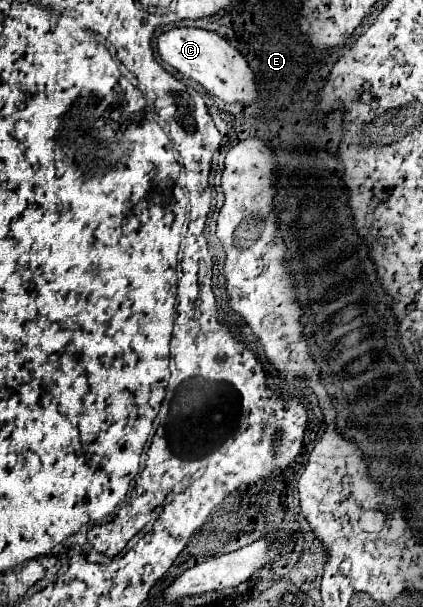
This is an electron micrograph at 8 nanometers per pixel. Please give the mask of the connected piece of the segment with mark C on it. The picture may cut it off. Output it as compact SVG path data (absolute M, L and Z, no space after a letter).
M175 27L159 35L157 39L157 51L159 57L177 69L183 77L189 77L197 83L201 83L211 95L223 99L225 103L237 103L251 105L257 99L257 85L255 75L245 61L245 57L229 45L223 37L219 37L213 31L205 31L199 27Z

